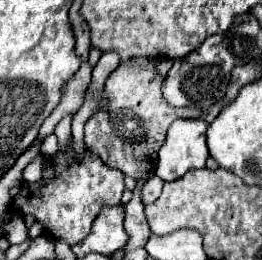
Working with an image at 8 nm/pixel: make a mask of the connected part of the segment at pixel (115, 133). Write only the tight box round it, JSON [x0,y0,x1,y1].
[85,57,201,179]

